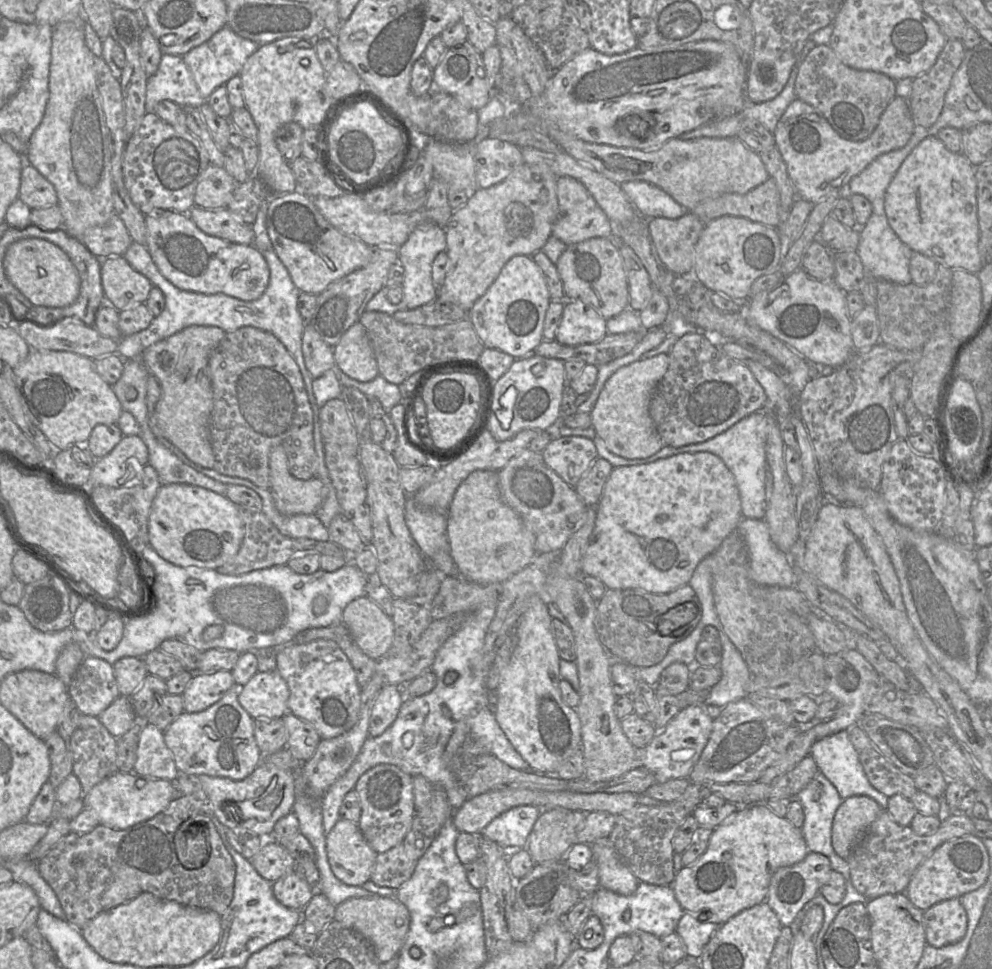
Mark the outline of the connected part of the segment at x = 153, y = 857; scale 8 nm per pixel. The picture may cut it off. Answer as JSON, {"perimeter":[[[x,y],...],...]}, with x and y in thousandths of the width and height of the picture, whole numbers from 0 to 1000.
{"perimeter":[[[178,820],[163,838],[128,856],[99,851],[88,860],[70,860],[37,889],[41,905],[55,921],[68,951],[82,961],[99,943],[126,933],[143,922],[180,933],[213,939],[222,945],[236,924],[238,893],[208,839],[208,828]]]}

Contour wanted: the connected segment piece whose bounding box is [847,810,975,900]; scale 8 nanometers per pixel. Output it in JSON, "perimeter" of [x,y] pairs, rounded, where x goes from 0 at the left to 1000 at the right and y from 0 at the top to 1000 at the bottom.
{"perimeter":[[[889,836],[876,852],[868,870],[854,886],[858,911],[875,929],[892,923],[911,922],[922,899],[948,872],[982,860],[980,845],[973,839],[959,840],[949,847],[943,860],[927,863],[922,861],[917,852],[904,850],[894,837]]]}

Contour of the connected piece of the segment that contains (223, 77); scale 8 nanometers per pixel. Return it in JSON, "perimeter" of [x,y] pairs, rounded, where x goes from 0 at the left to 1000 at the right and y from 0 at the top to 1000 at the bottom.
{"perimeter":[[[226,27],[211,41],[186,55],[183,60],[193,73],[203,99],[210,102],[218,91],[228,88],[234,79],[242,76],[250,59],[261,47],[258,43],[241,37],[232,28]]]}

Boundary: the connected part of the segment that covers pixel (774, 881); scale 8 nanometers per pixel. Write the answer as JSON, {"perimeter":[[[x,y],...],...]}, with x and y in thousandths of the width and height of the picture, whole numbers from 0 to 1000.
{"perimeter":[[[816,879],[808,889],[798,894],[787,895],[780,900],[777,905],[772,932],[781,941],[789,957],[797,955],[810,934],[827,922],[827,916],[836,907],[838,899],[840,897],[837,888],[832,882]]]}

